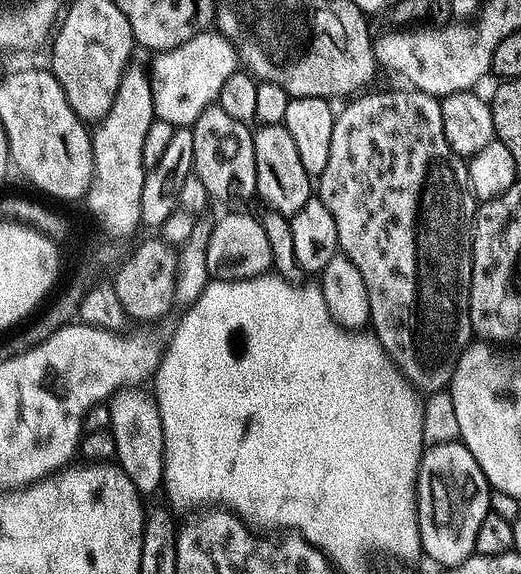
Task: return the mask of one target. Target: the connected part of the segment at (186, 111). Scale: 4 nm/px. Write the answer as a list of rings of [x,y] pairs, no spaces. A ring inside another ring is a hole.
[[[216,32],[196,34],[175,50],[156,56],[155,67],[151,69],[151,107],[155,109],[158,122],[170,124],[176,130],[192,128],[203,112],[220,100],[223,85],[238,72],[238,48],[221,33],[213,33]]]

